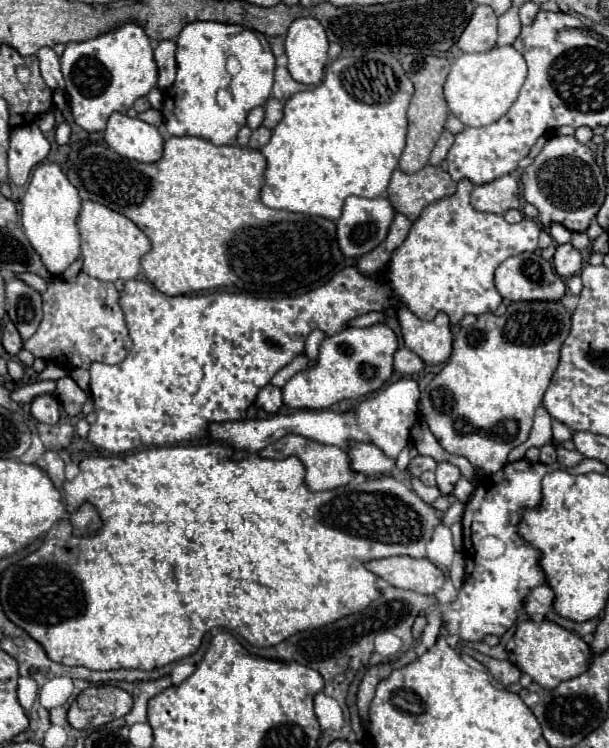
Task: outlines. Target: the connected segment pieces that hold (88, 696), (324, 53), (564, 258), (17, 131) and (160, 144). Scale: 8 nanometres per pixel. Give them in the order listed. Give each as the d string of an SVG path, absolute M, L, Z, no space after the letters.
M100 684L86 688L70 706L68 722L78 728L96 728L116 718L126 716L132 710L132 696L112 684Z
M298 18L286 34L288 70L296 82L320 84L328 62L329 42L316 18Z
M562 244L554 254L554 268L558 276L570 278L582 270L582 252L572 244Z
M26 124L12 128L10 132L10 150L8 150L8 168L10 182L22 186L32 174L32 168L40 164L50 152L50 142L44 138L36 124Z
M114 112L104 132L106 144L120 156L144 164L158 162L164 150L164 136L158 126L146 124L138 118Z

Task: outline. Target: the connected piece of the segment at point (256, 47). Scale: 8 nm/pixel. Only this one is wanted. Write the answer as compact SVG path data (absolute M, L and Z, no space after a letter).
M192 22L186 24L176 40L176 62L178 74L172 84L174 110L162 110L164 124L170 136L196 136L212 144L234 146L236 134L246 126L246 116L252 108L264 106L270 98L274 84L274 56L264 52L254 30L246 26L220 24L220 22Z

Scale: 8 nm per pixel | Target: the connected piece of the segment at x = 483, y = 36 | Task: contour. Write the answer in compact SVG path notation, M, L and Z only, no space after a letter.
M476 6L466 30L458 40L462 52L488 52L496 46L498 16L488 6Z

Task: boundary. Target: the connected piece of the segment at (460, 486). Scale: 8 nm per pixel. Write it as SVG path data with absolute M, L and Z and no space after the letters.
M460 478L452 494L454 494L460 502L464 502L464 504L466 504L466 502L468 502L468 498L472 496L472 492L474 492L474 484L472 484L472 482L468 482L468 480L464 480L464 478Z

